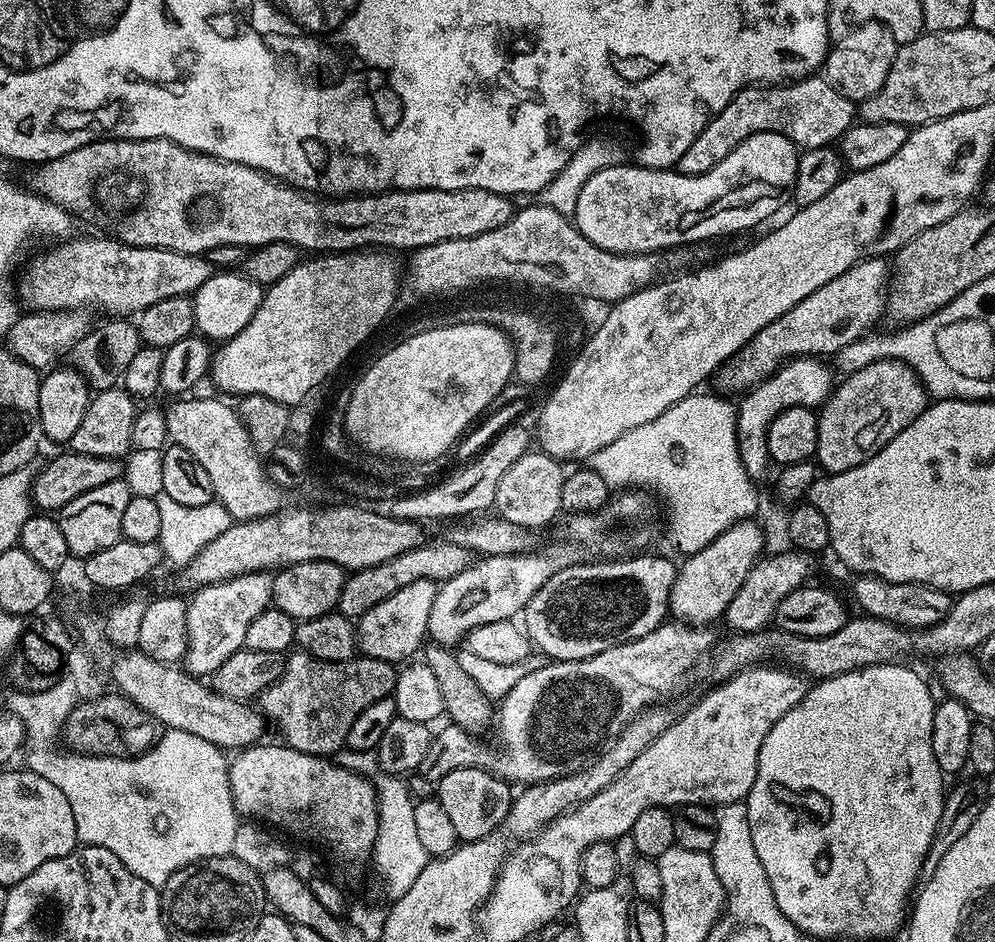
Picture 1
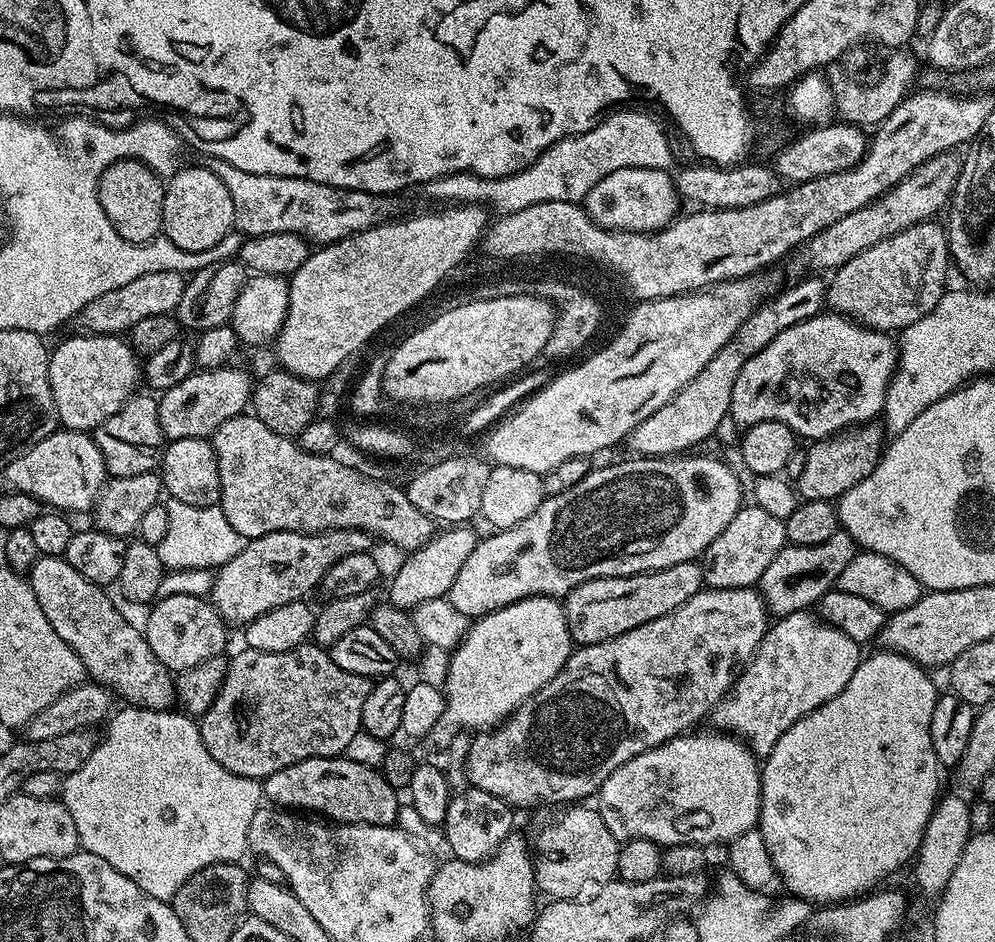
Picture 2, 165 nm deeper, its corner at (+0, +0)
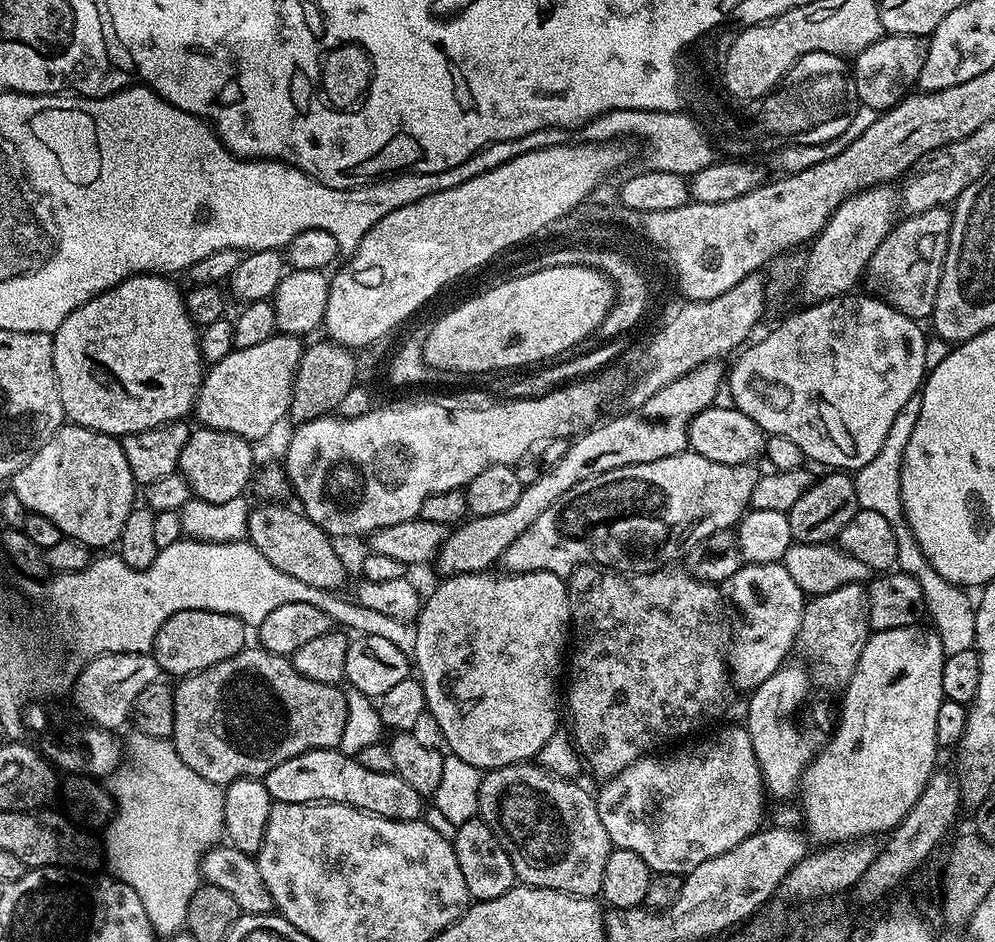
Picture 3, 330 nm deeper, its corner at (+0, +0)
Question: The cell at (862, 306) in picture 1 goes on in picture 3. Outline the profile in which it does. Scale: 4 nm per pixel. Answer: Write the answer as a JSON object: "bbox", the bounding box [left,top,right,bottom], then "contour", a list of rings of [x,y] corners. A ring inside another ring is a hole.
{"bbox":[867,207,952,321],"contour":[[[947,207],[905,215],[882,240],[882,246],[874,250],[874,258],[870,258],[867,279],[872,279],[885,292],[889,304],[912,320],[927,321],[934,310],[951,225],[952,213]]]}

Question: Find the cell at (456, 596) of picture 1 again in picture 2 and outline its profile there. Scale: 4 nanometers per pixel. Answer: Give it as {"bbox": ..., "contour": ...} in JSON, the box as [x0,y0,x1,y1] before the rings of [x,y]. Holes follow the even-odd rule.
{"bbox":[446,454,742,618],"contour":[[[677,454],[667,458],[628,458],[632,460],[620,460],[617,464],[608,464],[605,468],[593,467],[591,472],[578,482],[578,486],[570,486],[570,490],[562,490],[562,494],[545,496],[544,500],[530,514],[530,518],[525,518],[518,522],[518,526],[501,528],[493,531],[493,536],[481,539],[474,546],[470,558],[462,562],[462,570],[458,570],[458,578],[454,578],[454,586],[450,586],[446,599],[454,606],[454,610],[462,610],[470,618],[479,618],[490,614],[499,608],[510,606],[519,600],[525,600],[531,596],[551,596],[553,598],[563,598],[570,590],[574,590],[582,582],[590,582],[594,578],[610,578],[611,576],[637,576],[643,572],[657,572],[670,566],[678,566],[678,562],[696,560],[703,557],[705,550],[730,526],[730,521],[734,514],[738,514],[742,507],[740,501],[740,480],[732,473],[732,468],[728,464],[723,464],[720,460],[715,460],[712,456],[692,456],[696,454]]]}

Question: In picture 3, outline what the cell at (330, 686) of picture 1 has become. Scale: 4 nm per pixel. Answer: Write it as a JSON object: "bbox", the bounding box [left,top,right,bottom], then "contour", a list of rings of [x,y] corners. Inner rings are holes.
{"bbox":[170,646,346,786],"contour":[[[245,646],[241,652],[234,654],[234,658],[226,658],[226,662],[218,662],[204,672],[196,672],[193,676],[183,677],[175,685],[174,691],[176,698],[174,700],[174,730],[170,737],[171,742],[178,750],[182,762],[186,762],[186,766],[190,766],[190,770],[194,770],[194,774],[206,778],[206,782],[211,784],[227,786],[243,776],[263,778],[270,770],[274,770],[274,766],[282,766],[282,762],[286,762],[298,754],[306,754],[310,750],[322,750],[323,748],[339,749],[342,730],[346,730],[346,698],[343,687],[314,682],[314,678],[306,678],[306,674],[300,674],[292,665],[289,657],[267,652],[265,648],[259,646],[253,646],[253,648]]]}

